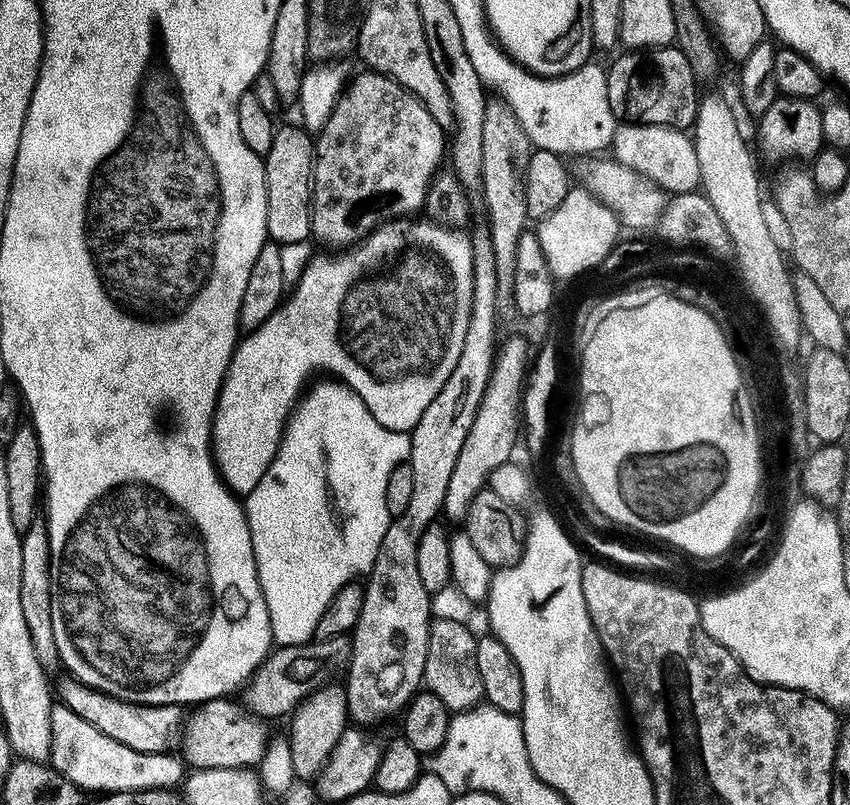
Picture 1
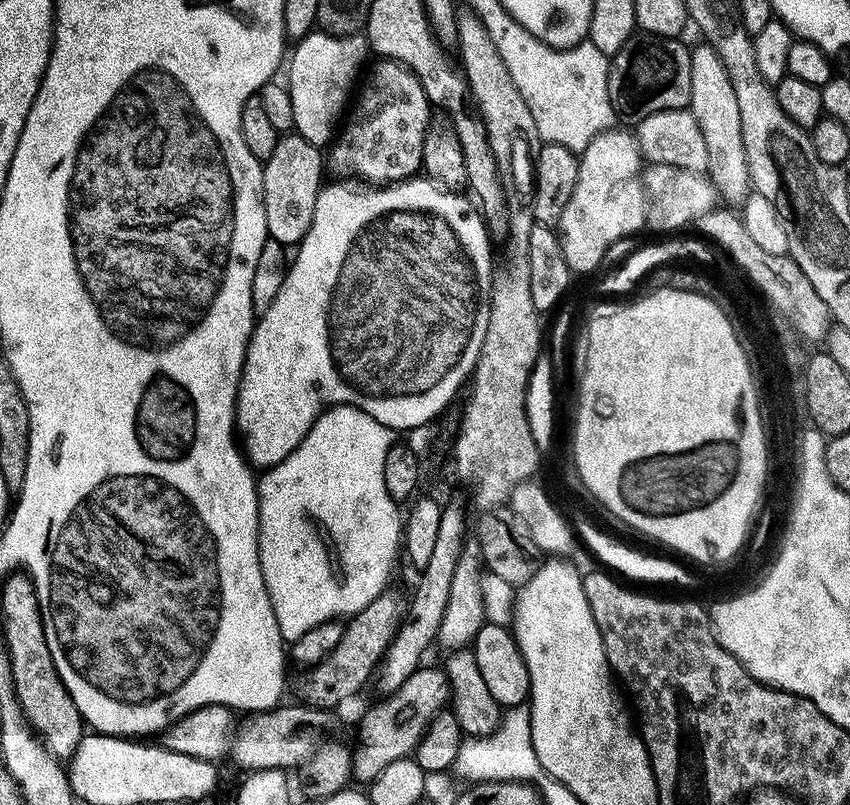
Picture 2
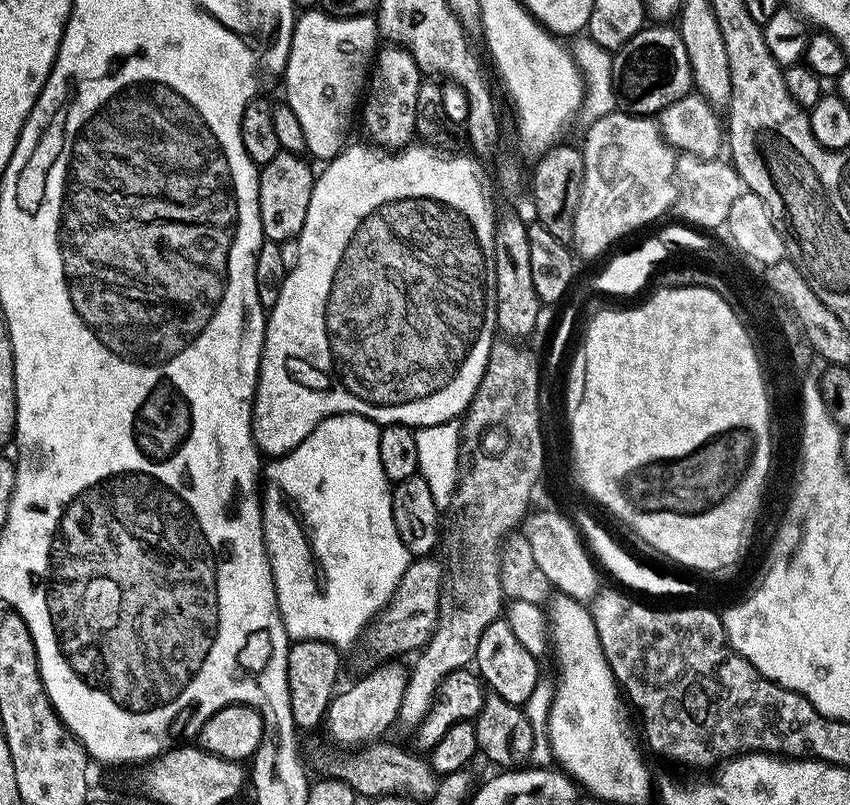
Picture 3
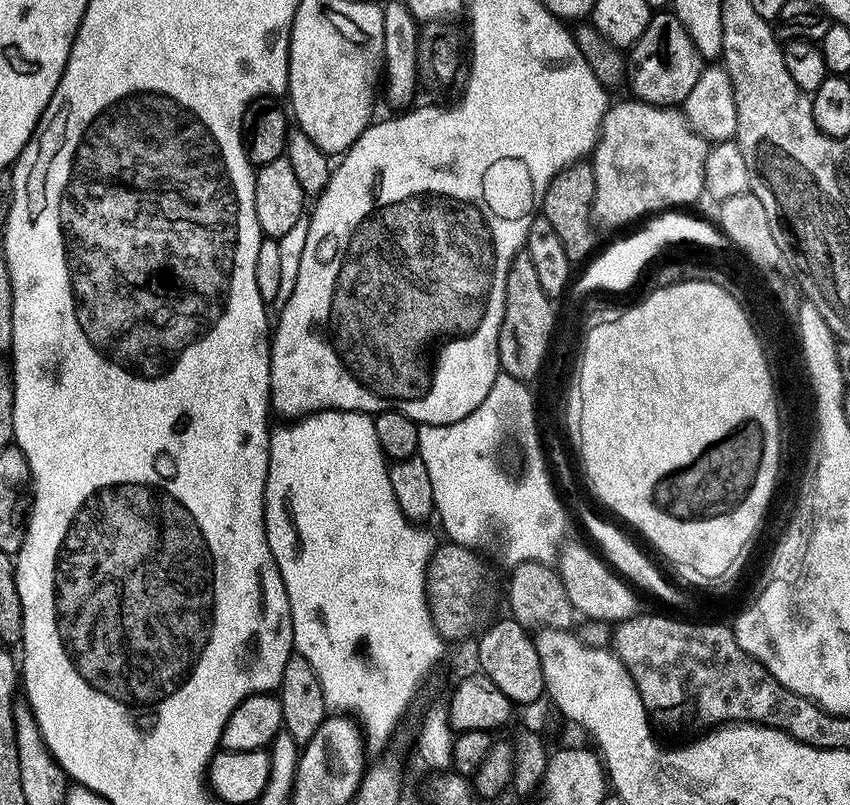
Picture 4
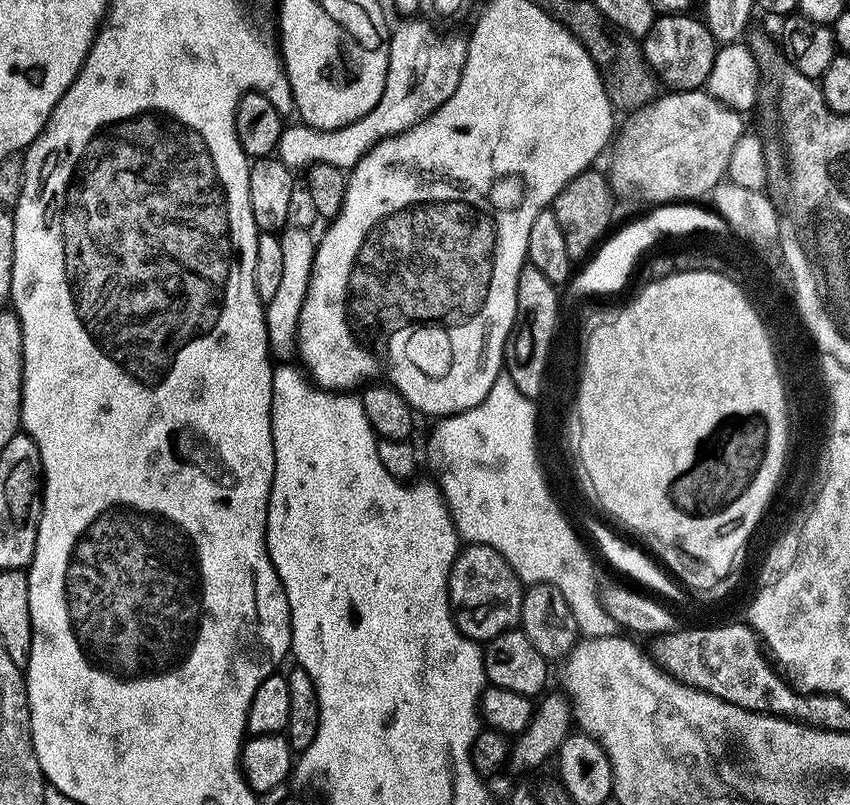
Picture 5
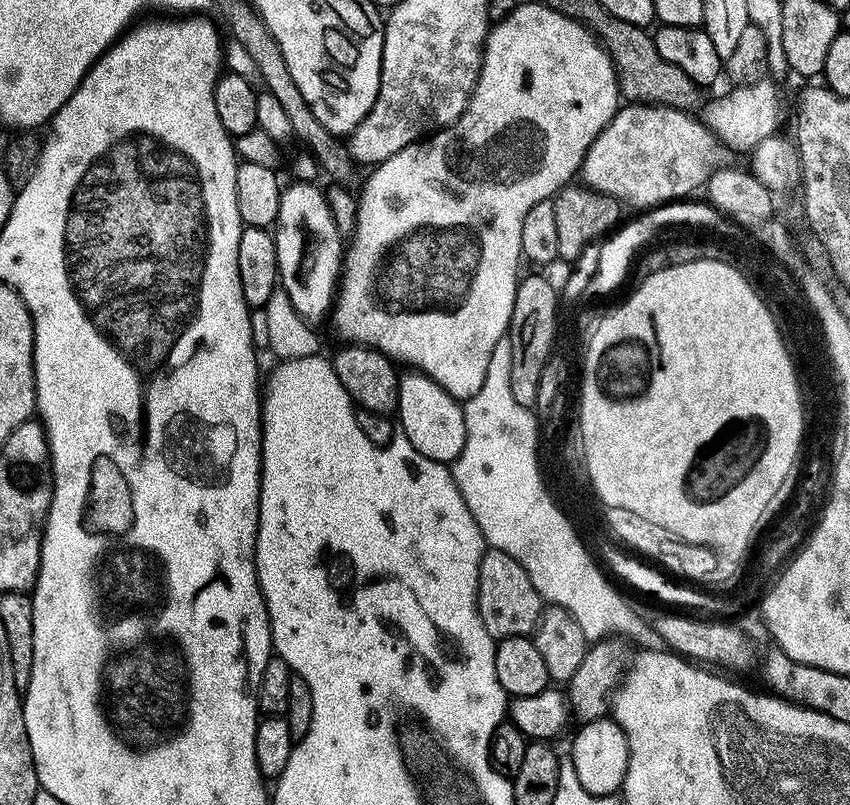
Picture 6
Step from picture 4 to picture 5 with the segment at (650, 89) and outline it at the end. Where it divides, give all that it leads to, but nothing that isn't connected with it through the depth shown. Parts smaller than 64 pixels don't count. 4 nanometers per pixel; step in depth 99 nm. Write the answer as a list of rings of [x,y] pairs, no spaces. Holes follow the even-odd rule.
[[[674,12],[671,14],[657,15],[656,21],[650,26],[650,30],[642,38],[644,57],[650,66],[650,70],[656,75],[665,89],[673,92],[694,92],[703,89],[710,78],[710,70],[714,66],[714,58],[718,51],[718,43],[712,36],[703,19],[695,20],[692,14]]]

